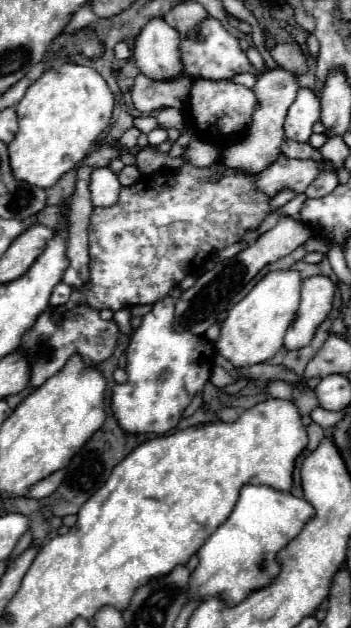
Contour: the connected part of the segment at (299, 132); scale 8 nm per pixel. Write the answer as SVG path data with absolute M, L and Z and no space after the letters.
M299 88L295 102L289 106L285 120L285 136L297 142L307 142L311 126L319 120L319 98L309 88Z

